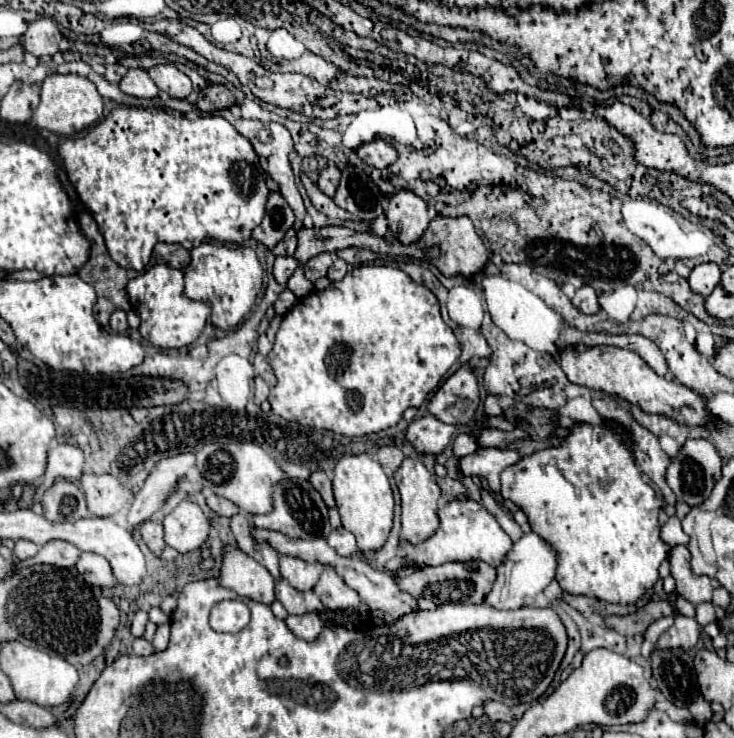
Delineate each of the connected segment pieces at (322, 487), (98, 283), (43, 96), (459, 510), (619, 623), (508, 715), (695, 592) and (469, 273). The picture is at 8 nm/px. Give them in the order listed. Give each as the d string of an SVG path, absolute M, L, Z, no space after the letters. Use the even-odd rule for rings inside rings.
M322 470L312 472L312 474L310 474L310 484L322 494L322 498L324 498L324 502L326 502L328 508L334 508L334 506L336 506L334 494L332 494L332 480L328 478L326 472L322 472Z
M84 212L78 216L78 222L80 222L80 228L82 232L90 238L92 242L92 250L90 250L90 260L80 268L78 276L82 280L86 280L88 284L94 284L94 290L98 294L98 302L94 306L94 318L98 320L98 324L102 324L104 328L108 326L108 320L110 320L110 314L114 310L130 310L130 302L126 298L126 284L128 280L134 278L134 270L126 270L126 268L120 268L118 264L114 264L114 260L110 258L110 254L106 254L106 246L104 246L104 240L98 238L98 224L94 222L94 218Z
M52 74L48 76L40 86L40 104L32 114L32 122L38 128L62 134L62 136L74 136L92 126L102 116L102 96L98 94L96 86L76 74Z
M454 500L444 504L438 510L440 528L436 534L420 544L408 544L404 542L406 560L408 562L420 562L422 566L438 566L444 562L468 562L468 560L484 560L492 566L498 566L508 550L512 548L510 536L500 528L496 518L478 502L474 500Z
M658 600L658 602L648 602L646 606L642 606L640 610L628 616L604 616L604 624L624 636L636 636L636 634L644 634L644 630L654 620L674 614L674 612L676 608L668 600Z
M486 700L486 704L482 704L484 708L484 714L490 718L490 722L498 722L498 720L504 720L504 722L512 722L512 712L508 706L500 704L500 702L494 702L494 700Z
M676 546L670 552L670 568L676 580L678 596L692 604L702 604L712 600L712 584L708 576L696 576L690 568L690 552L686 546Z
M436 216L426 234L414 242L414 244L400 244L396 238L384 238L380 242L386 242L386 252L394 254L394 256L410 256L410 258L418 258L418 260L428 260L432 262L444 276L464 276L464 278L472 278L474 274L482 272L482 268L488 264L490 260L490 250L482 244L480 236L474 230L474 224L462 216L462 218L446 218L446 216Z

